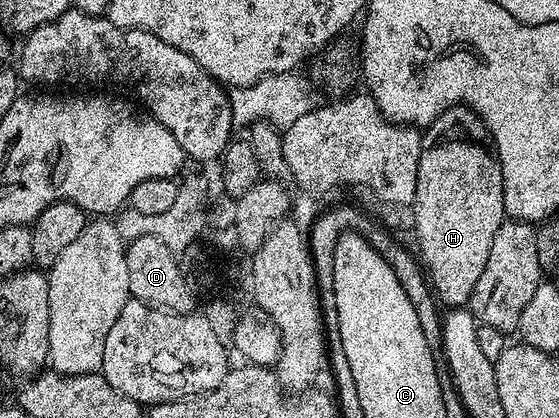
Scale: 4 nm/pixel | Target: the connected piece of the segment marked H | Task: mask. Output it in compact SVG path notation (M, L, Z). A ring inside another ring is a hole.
M464 106L443 110L443 114L439 114L439 118L435 118L435 122L424 129L421 137L417 189L411 205L413 224L417 227L416 251L436 299L442 305L449 304L445 306L468 305L475 290L475 282L479 282L479 274L483 274L487 266L487 254L491 254L495 230L499 230L499 226L507 219L501 164L497 160L496 151L487 143L489 139L489 129L485 123Z

